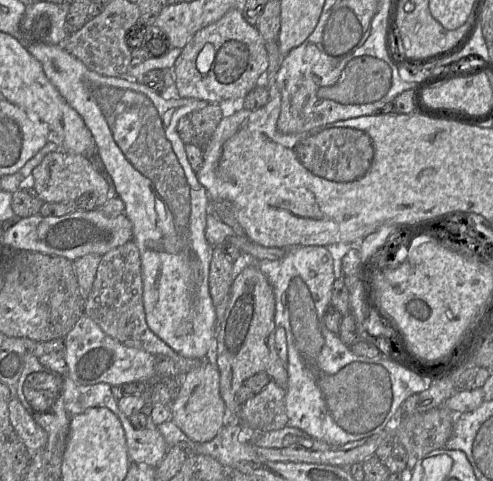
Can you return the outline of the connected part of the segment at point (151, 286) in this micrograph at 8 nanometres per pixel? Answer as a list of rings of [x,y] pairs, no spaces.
[[[25,43],[24,46],[27,51],[41,63],[46,77],[59,91],[61,96],[82,117],[93,135],[97,154],[102,161],[103,167],[112,179],[115,192],[124,203],[124,214],[132,225],[132,240],[136,244],[140,254],[143,304],[148,327],[156,336],[181,356],[198,360],[205,359],[213,338],[216,338],[216,307],[213,304],[209,292],[209,269],[213,246],[209,244],[205,236],[209,196],[205,188],[198,181],[195,172],[187,160],[185,145],[177,133],[177,124],[180,118],[184,116],[189,117],[191,113],[207,107],[210,103],[195,98],[164,98],[161,94],[152,91],[147,86],[137,83],[130,78],[100,75],[89,70],[79,59],[72,56],[63,45]]]

